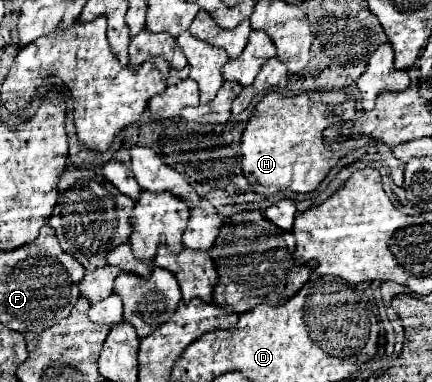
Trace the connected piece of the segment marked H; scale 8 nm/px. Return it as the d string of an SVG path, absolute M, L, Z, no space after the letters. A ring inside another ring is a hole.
M267 93L255 107L253 117L249 119L243 137L241 137L241 169L249 179L249 185L255 193L271 197L279 191L295 191L295 193L311 193L321 181L329 175L329 171L343 159L347 153L365 147L369 137L349 137L349 141L337 141L337 145L325 145L323 131L331 125L339 125L355 117L355 103L345 99L345 103L337 107L323 105L319 101L299 97L283 97L279 93ZM337 111L335 117L329 113Z

